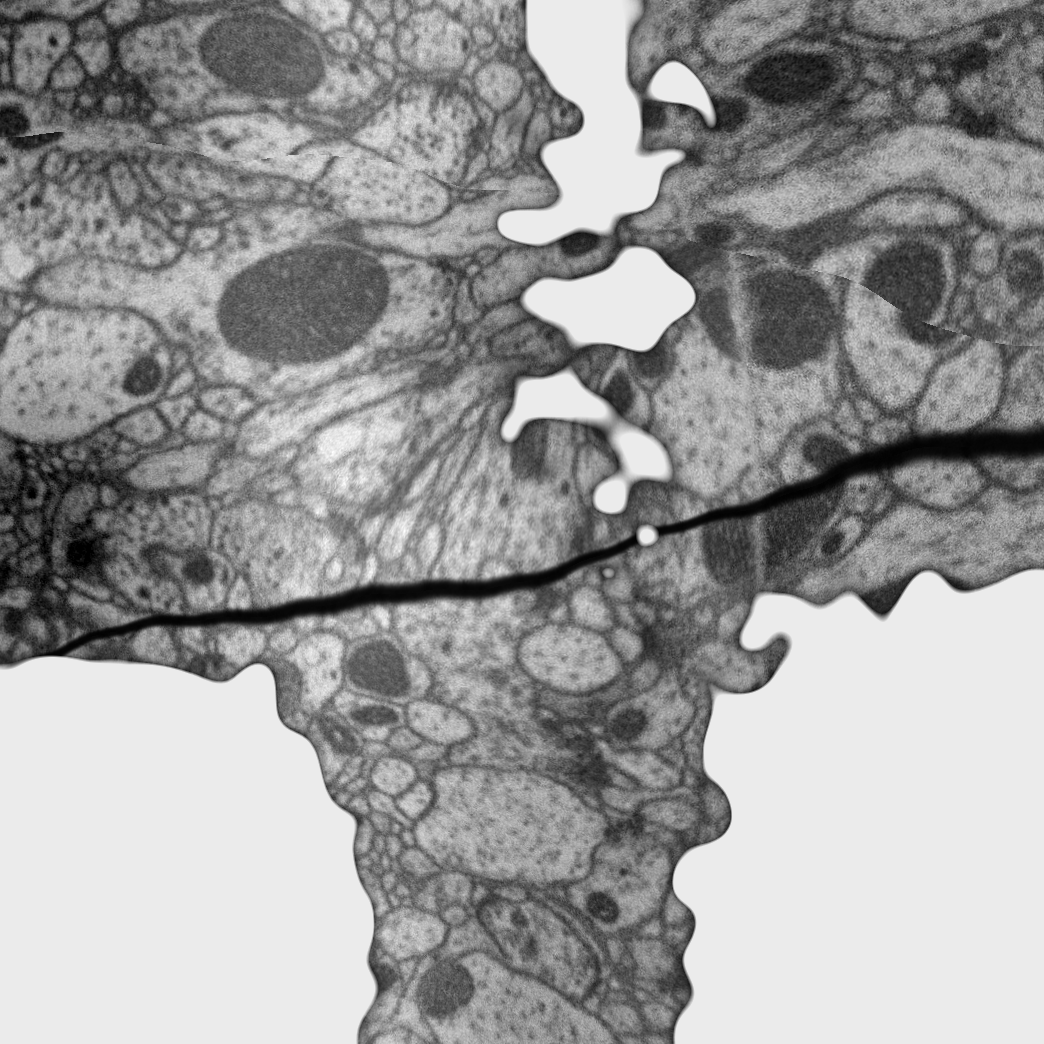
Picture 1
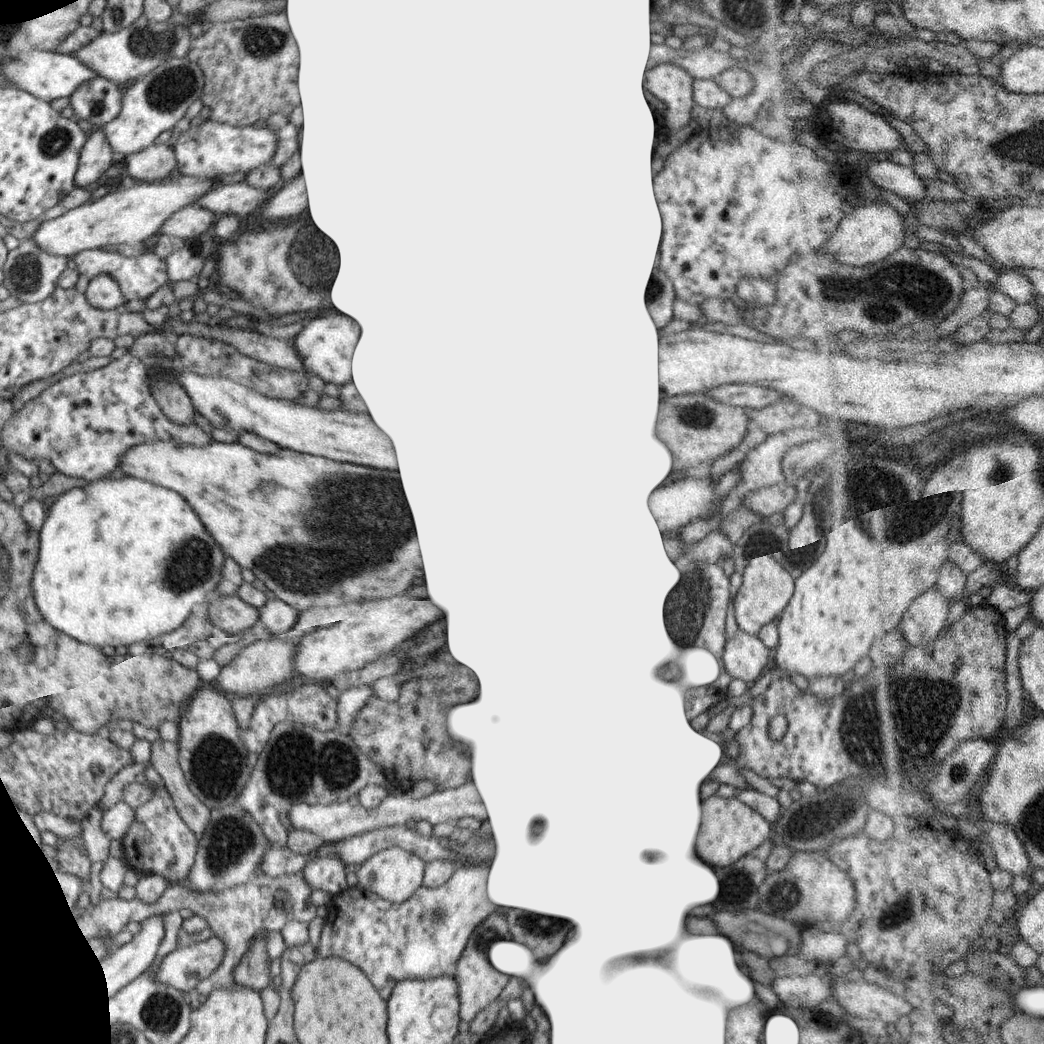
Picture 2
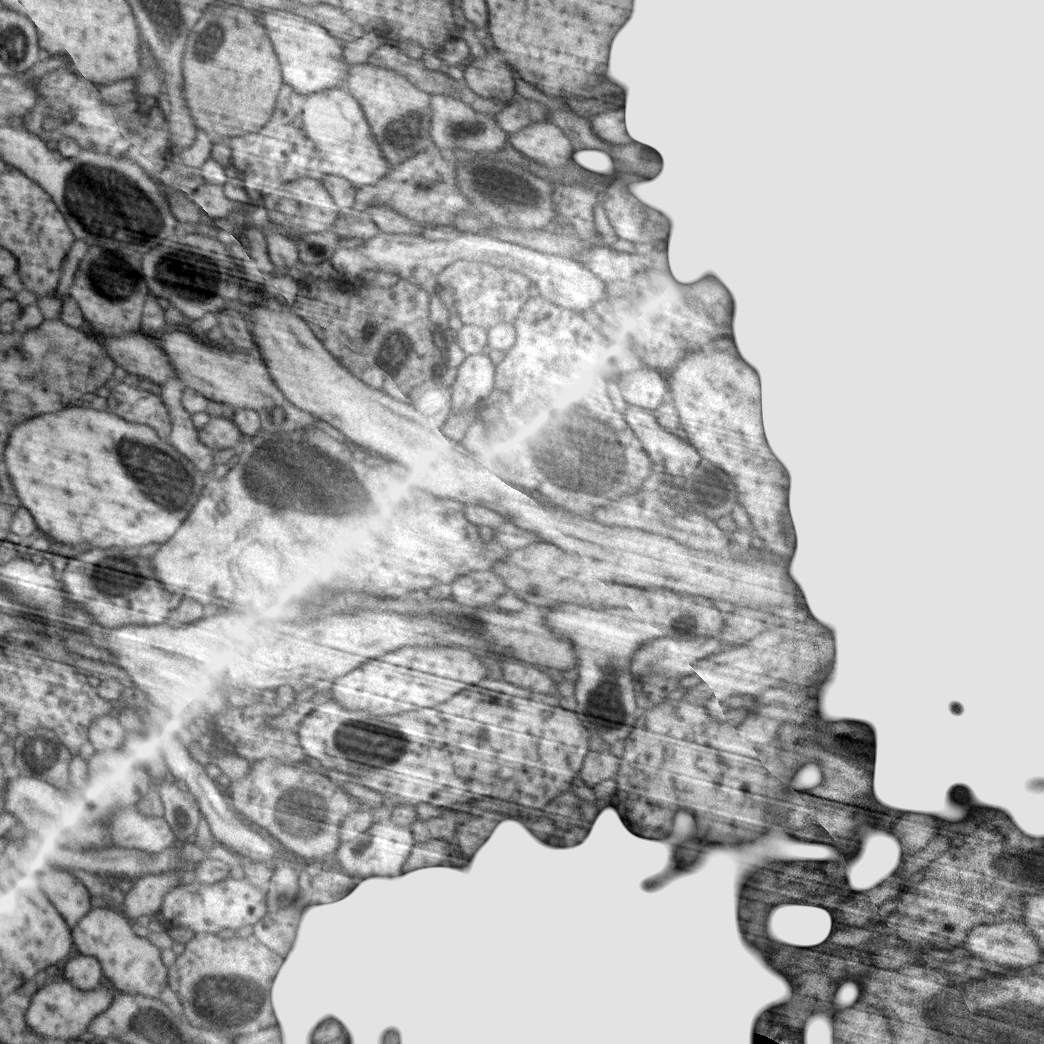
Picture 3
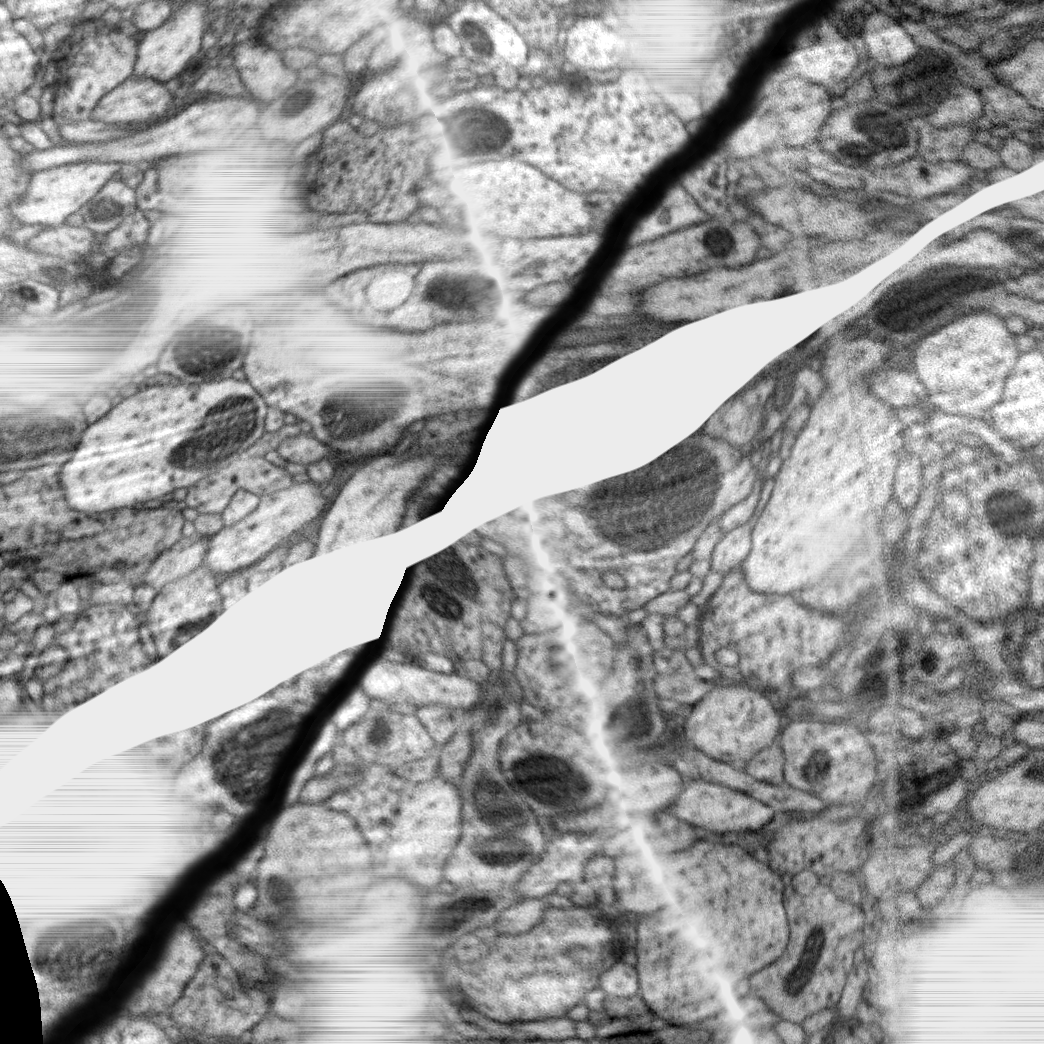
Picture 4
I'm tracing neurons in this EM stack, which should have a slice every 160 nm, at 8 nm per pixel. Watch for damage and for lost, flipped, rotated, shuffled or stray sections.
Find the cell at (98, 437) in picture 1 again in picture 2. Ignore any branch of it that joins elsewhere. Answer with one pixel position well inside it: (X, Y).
(196, 631)

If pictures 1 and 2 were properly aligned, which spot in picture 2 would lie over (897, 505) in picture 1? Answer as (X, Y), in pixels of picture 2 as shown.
(1032, 723)

